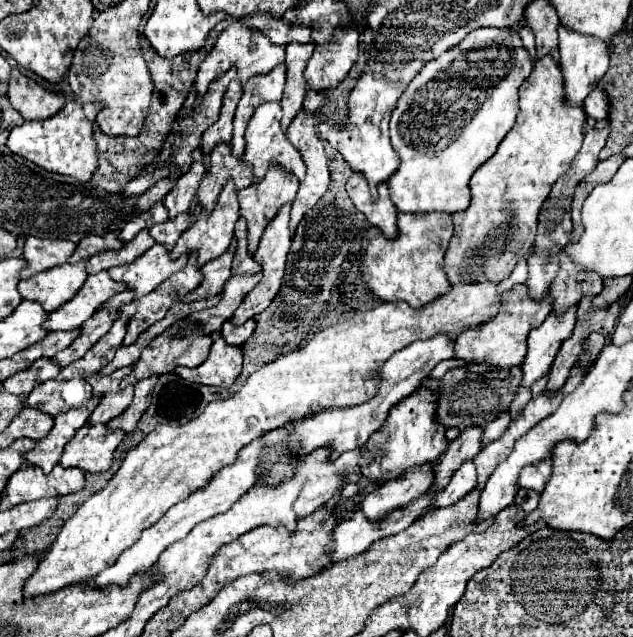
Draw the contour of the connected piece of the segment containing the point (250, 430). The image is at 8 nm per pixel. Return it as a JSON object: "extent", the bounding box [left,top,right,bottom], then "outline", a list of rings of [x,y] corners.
{"extent":[24,27,608,597],"outline":[[[558,27],[560,33],[560,67],[552,61],[552,57],[538,59],[534,63],[534,71],[528,77],[528,81],[520,87],[520,113],[516,119],[514,129],[506,135],[504,143],[500,143],[496,155],[492,155],[470,179],[470,191],[472,191],[472,203],[470,207],[454,215],[454,225],[458,223],[458,231],[454,231],[454,237],[450,241],[450,249],[446,251],[446,275],[450,279],[450,291],[446,295],[440,295],[440,299],[428,303],[428,307],[412,309],[408,303],[382,303],[376,309],[354,313],[352,319],[346,319],[344,323],[332,325],[320,333],[316,333],[304,347],[298,351],[292,351],[288,355],[278,357],[274,363],[268,363],[260,367],[256,373],[248,377],[244,387],[232,395],[230,399],[220,399],[210,403],[202,415],[196,419],[172,427],[172,425],[158,425],[152,433],[146,435],[144,441],[140,441],[138,447],[128,451],[122,467],[114,473],[114,477],[108,481],[108,485],[92,495],[62,527],[58,533],[58,539],[52,543],[52,547],[42,555],[42,561],[36,569],[36,573],[26,581],[24,595],[36,597],[44,593],[54,593],[66,585],[82,583],[86,579],[94,579],[102,569],[116,563],[118,555],[132,547],[144,529],[154,525],[172,505],[180,503],[184,497],[192,495],[194,491],[202,489],[208,479],[220,471],[222,467],[236,461],[238,451],[248,445],[252,439],[258,439],[260,435],[272,431],[272,427],[280,427],[282,423],[288,423],[292,419],[302,419],[310,415],[312,403],[318,403],[322,409],[332,407],[344,407],[352,403],[364,403],[364,399],[370,399],[376,395],[376,383],[368,379],[384,359],[390,359],[396,351],[408,347],[410,343],[418,339],[430,339],[438,333],[448,335],[450,339],[456,339],[464,329],[476,327],[492,319],[502,299],[496,295],[498,283],[502,283],[504,277],[508,277],[516,263],[532,249],[534,237],[536,237],[536,225],[538,225],[538,213],[544,203],[544,199],[550,193],[552,183],[568,171],[574,155],[578,153],[582,145],[582,123],[586,119],[586,113],[582,109],[582,103],[586,95],[600,83],[604,73],[608,71],[608,47],[602,39],[580,35],[576,31],[570,31],[566,27]]]}

